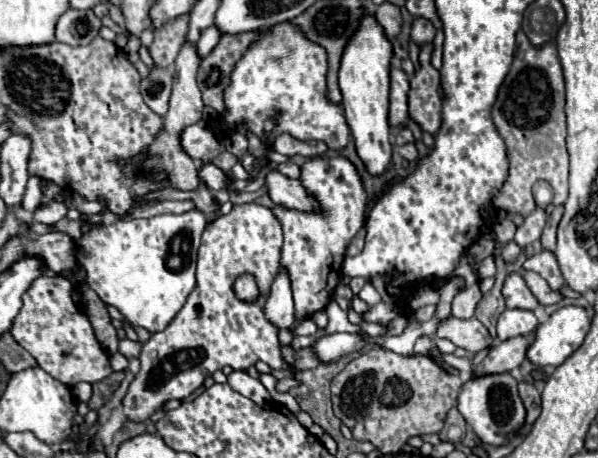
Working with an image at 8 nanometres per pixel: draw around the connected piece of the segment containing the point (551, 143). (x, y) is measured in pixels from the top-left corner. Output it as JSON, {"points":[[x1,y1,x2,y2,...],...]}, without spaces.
{"points":[[523,30,517,32,515,60,513,60,511,70,509,70,509,74,505,76,505,80,499,88,497,100,491,108,491,118,493,118,493,124,499,132,499,136,503,138,503,142,507,146,507,158,509,158,507,178,505,178,503,186,499,188,499,192,495,194,493,204,497,208,505,208,509,214,513,214,511,210,517,210,517,214,521,214,521,216,531,214,531,210,535,210,531,188,537,180,545,180,553,186,553,192,555,192,553,204,555,206,563,204,567,200,567,194,569,194,569,154,567,154,567,148,565,148,565,136,567,136,565,82,563,82,563,72,561,72,561,64,559,64,555,44,547,42,543,46,533,46]]}

